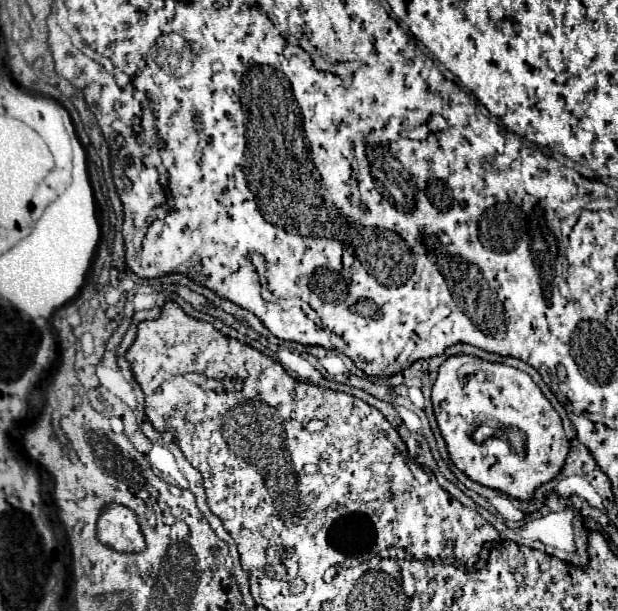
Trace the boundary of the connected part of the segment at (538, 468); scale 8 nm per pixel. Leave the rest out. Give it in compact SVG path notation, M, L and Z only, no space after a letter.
M469 354L449 356L439 366L439 376L431 391L431 401L453 464L471 480L505 492L511 498L527 501L527 498L533 497L537 486L555 478L557 472L563 468L569 452L569 442L565 438L561 418L527 372L501 362L487 362Z

